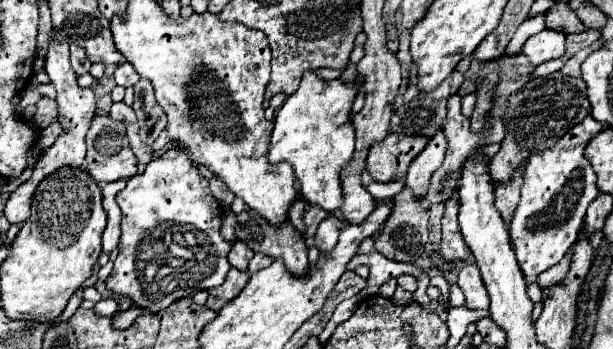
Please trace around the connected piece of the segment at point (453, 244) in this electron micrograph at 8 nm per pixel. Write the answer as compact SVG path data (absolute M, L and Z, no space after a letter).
M449 200L445 202L445 212L441 218L441 226L443 226L443 236L441 236L441 256L449 262L461 262L469 258L469 246L463 240L463 234L459 230L459 222L457 222L457 214L459 214L459 200Z

